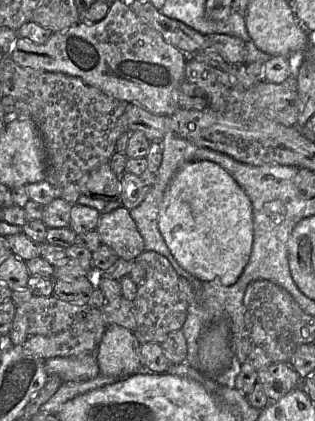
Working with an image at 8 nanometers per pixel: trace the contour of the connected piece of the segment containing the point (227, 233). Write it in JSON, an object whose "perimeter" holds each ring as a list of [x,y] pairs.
{"perimeter":[[[196,160],[179,168],[164,193],[158,226],[177,263],[202,282],[231,286],[250,260],[252,203],[233,176],[215,162]]]}

